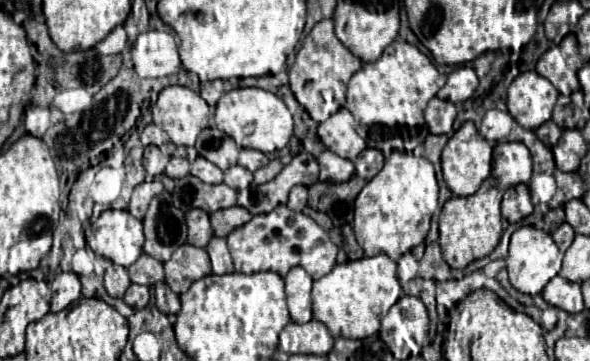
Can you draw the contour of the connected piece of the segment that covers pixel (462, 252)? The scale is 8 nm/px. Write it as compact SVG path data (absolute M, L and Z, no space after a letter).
M489 176L481 188L465 198L453 196L445 202L439 216L439 246L443 250L443 260L457 270L463 270L469 262L489 256L503 233L503 220L500 211L501 198L505 188Z

